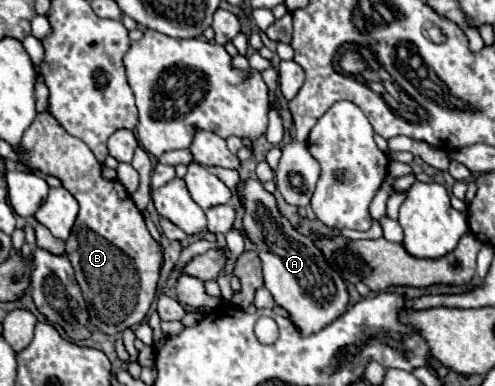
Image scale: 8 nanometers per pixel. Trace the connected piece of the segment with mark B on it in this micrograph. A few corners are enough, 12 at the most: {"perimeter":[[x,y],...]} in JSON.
{"perimeter":[[51,113],[17,157],[79,203],[67,259],[91,327],[139,325],[163,257],[117,179]]}

